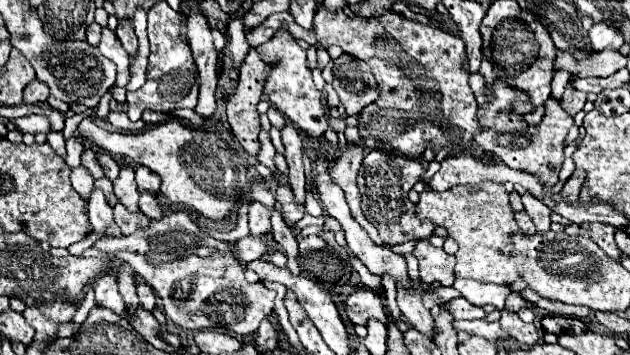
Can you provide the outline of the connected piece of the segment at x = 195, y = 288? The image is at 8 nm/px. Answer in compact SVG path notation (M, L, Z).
M128 250L118 252L112 258L122 258L130 262L136 274L140 274L154 292L162 298L162 308L168 320L184 330L206 330L222 328L238 336L250 336L258 330L260 322L272 312L276 292L268 290L262 282L250 284L244 278L244 270L232 254L214 252L208 258L184 256L166 264L152 264L144 254L134 254Z

